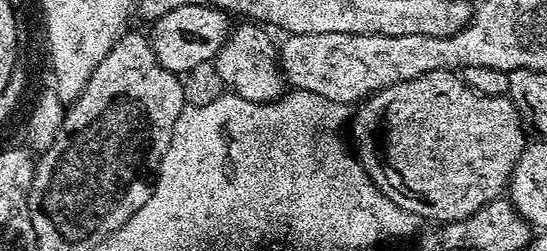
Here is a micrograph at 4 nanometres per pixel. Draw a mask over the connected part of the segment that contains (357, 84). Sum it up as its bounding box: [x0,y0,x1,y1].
[278,24,472,105]

